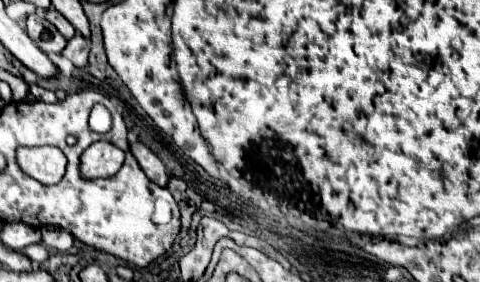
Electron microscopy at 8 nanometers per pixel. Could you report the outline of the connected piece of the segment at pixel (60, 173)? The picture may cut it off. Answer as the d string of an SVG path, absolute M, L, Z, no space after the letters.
M21 148L17 162L27 175L46 186L59 183L65 174L67 158L58 148Z

